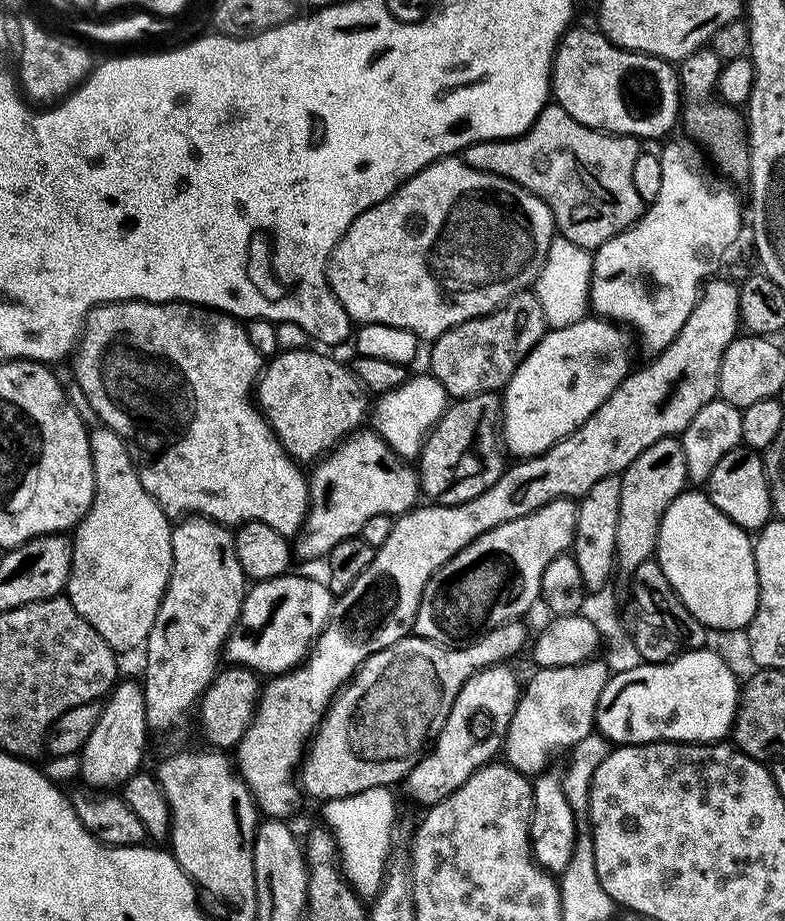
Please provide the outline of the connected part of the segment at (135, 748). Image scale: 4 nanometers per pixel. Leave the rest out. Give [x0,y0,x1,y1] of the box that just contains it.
[78,679,150,790]

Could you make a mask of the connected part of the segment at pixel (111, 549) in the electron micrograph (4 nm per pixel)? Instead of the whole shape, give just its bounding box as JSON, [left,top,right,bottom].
[66,426,172,649]

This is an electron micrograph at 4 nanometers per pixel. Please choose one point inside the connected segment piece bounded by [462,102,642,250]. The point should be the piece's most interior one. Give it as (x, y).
(541, 160)

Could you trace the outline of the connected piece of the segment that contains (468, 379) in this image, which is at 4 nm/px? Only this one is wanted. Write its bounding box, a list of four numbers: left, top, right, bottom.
[428,291,546,400]

